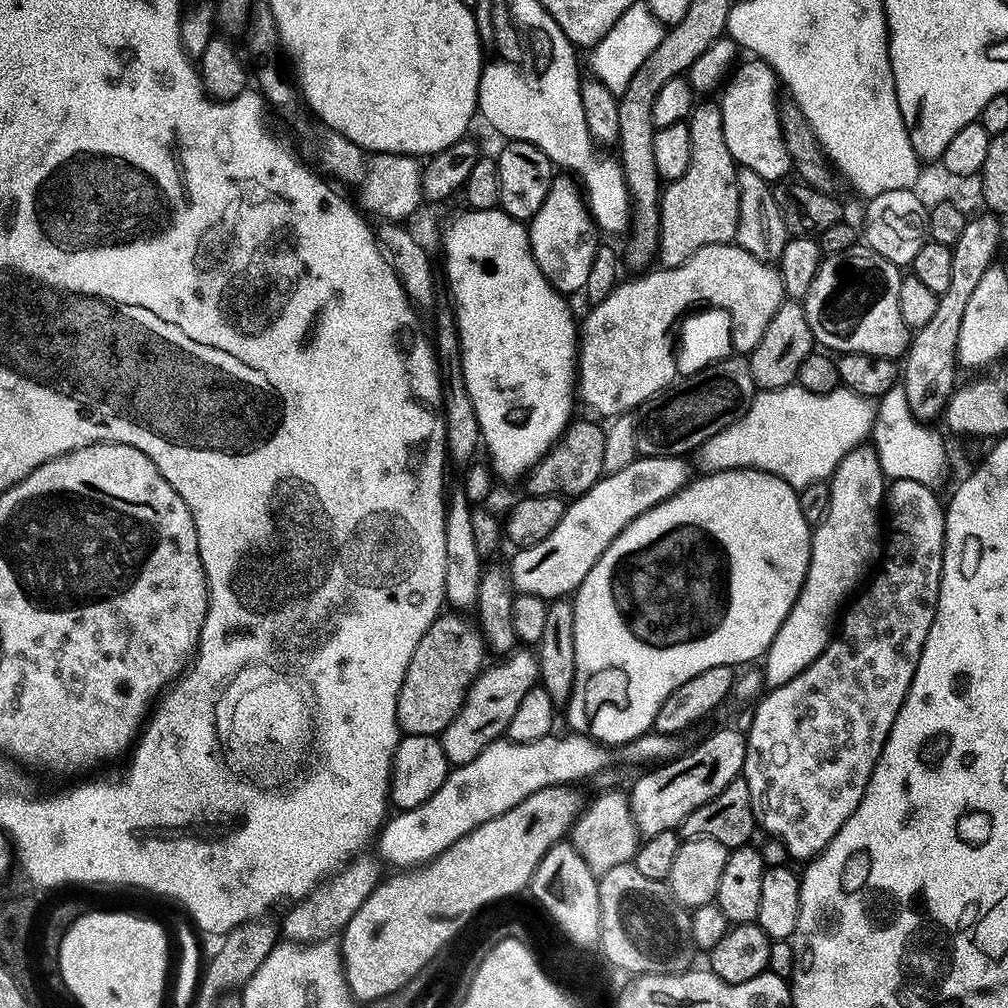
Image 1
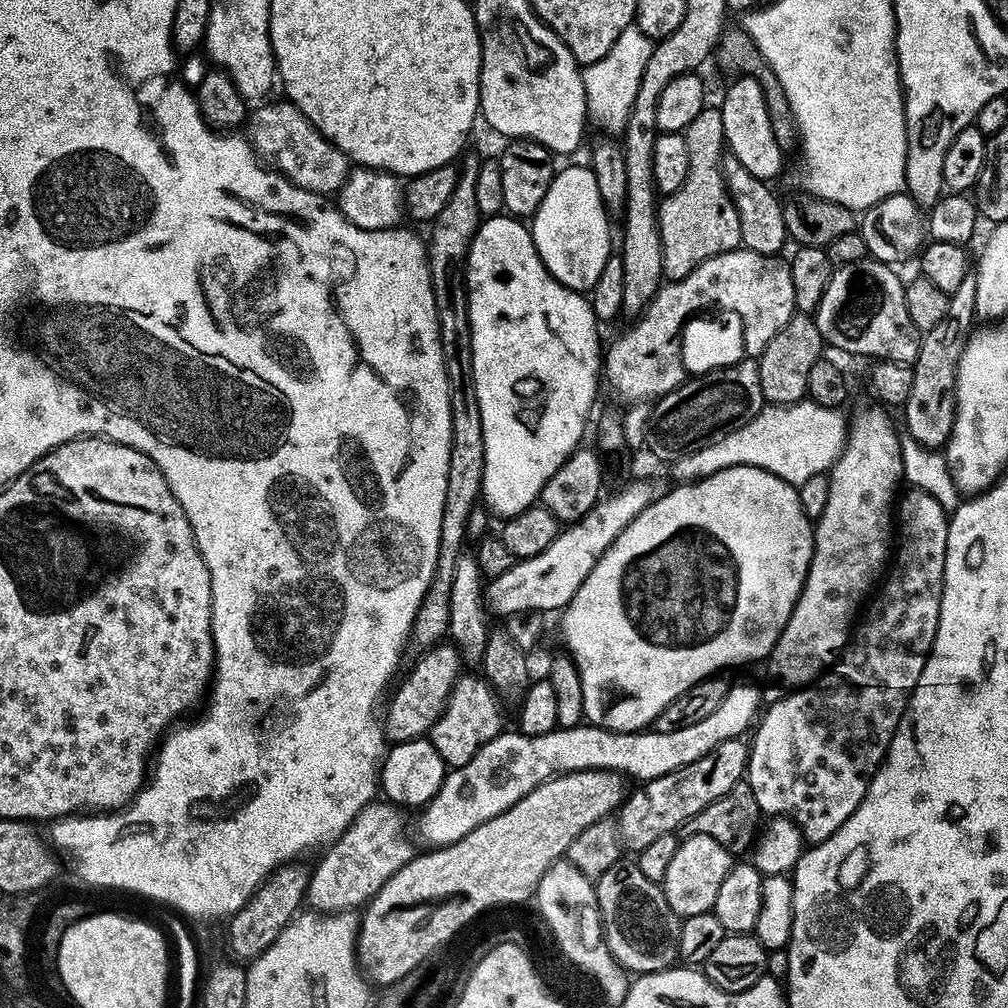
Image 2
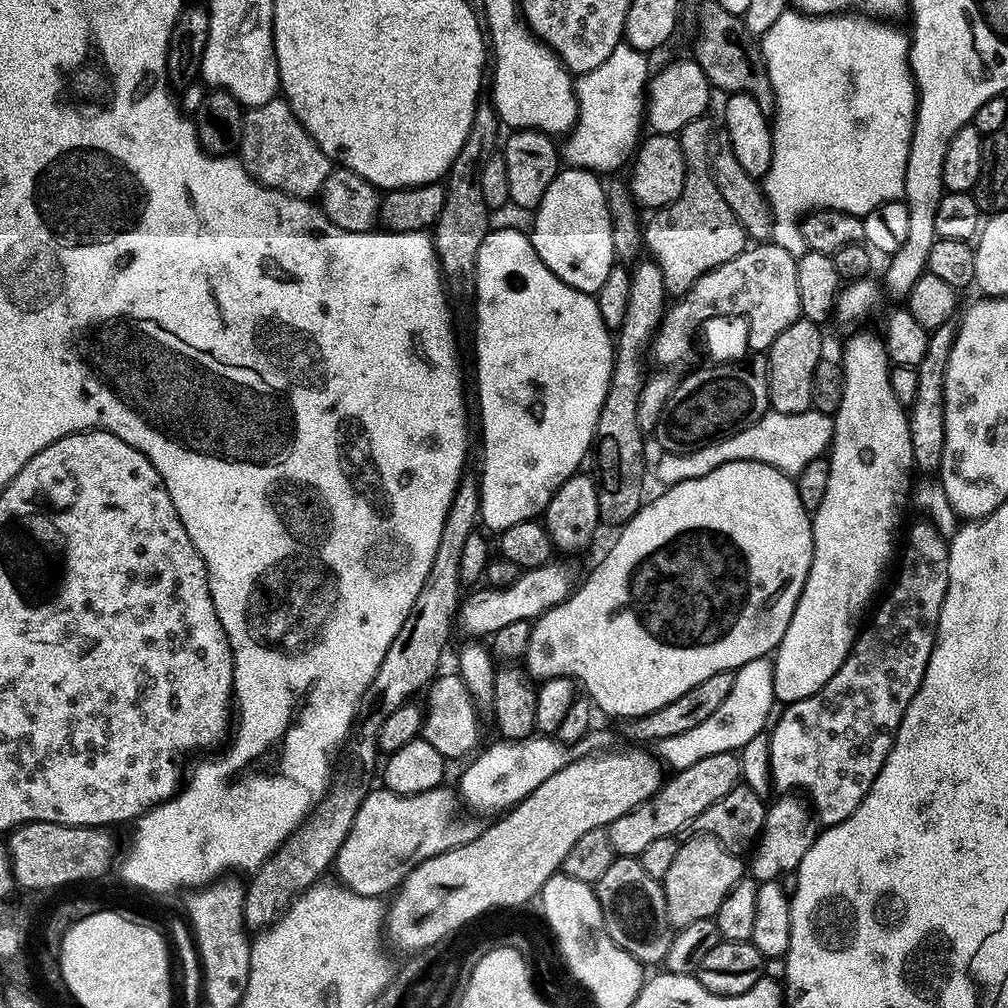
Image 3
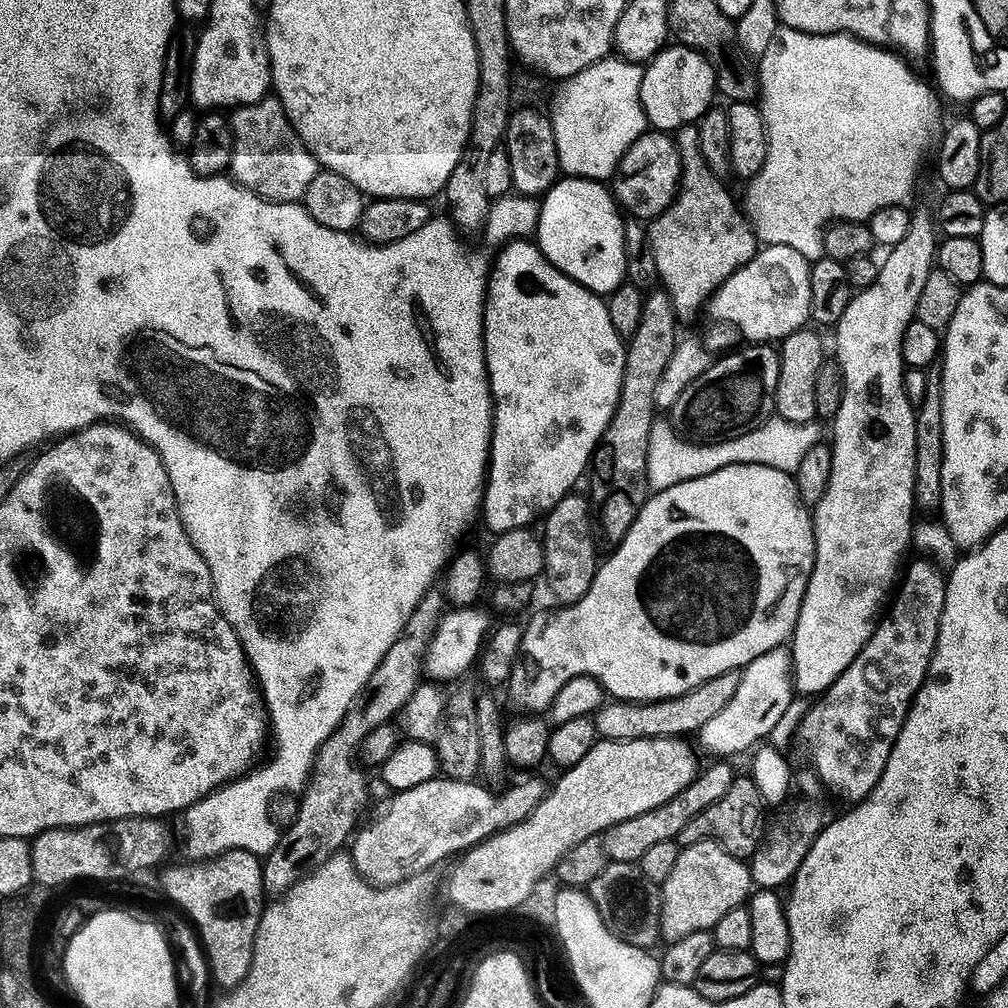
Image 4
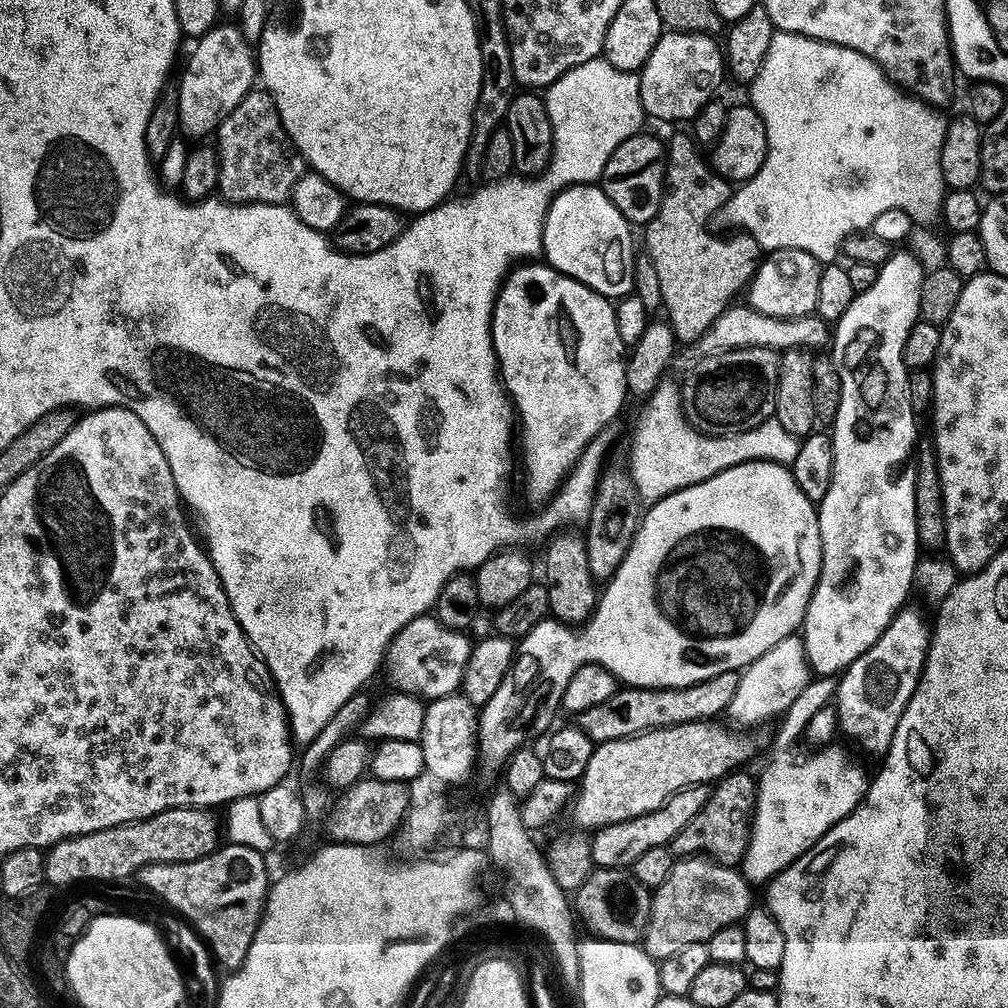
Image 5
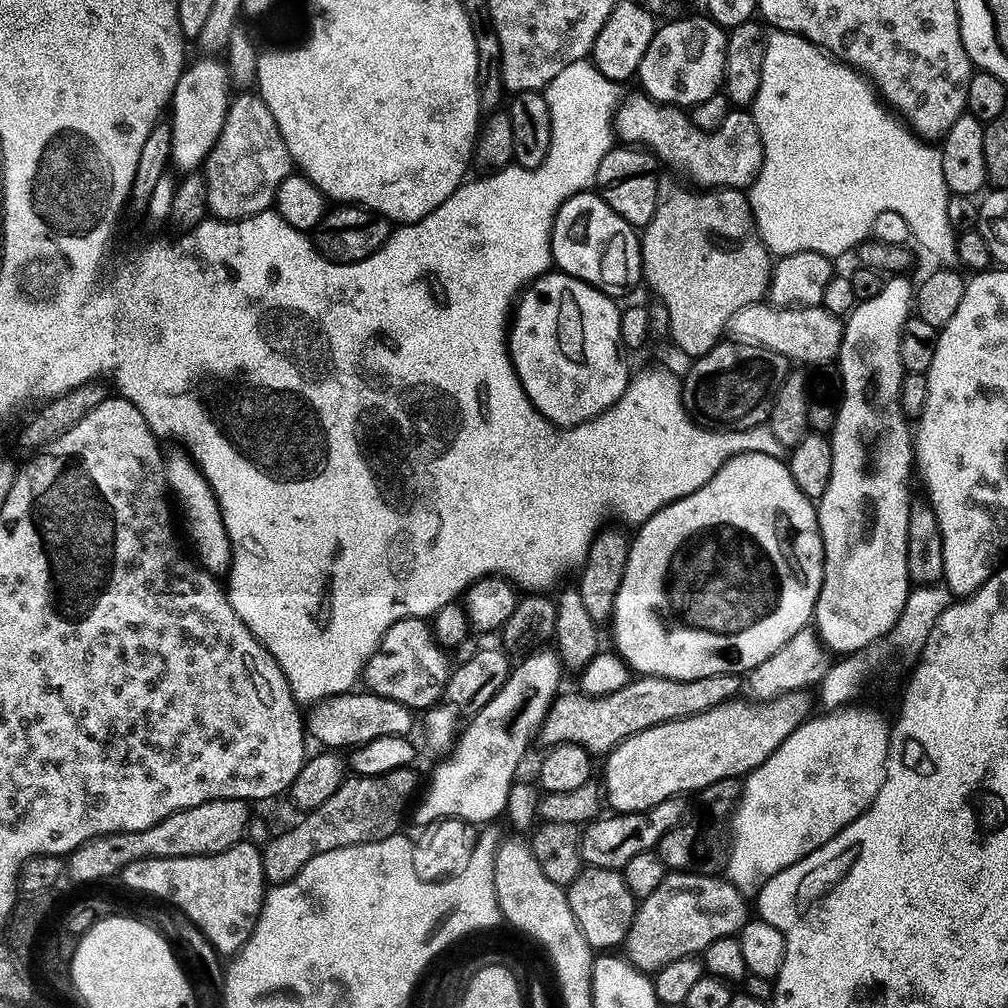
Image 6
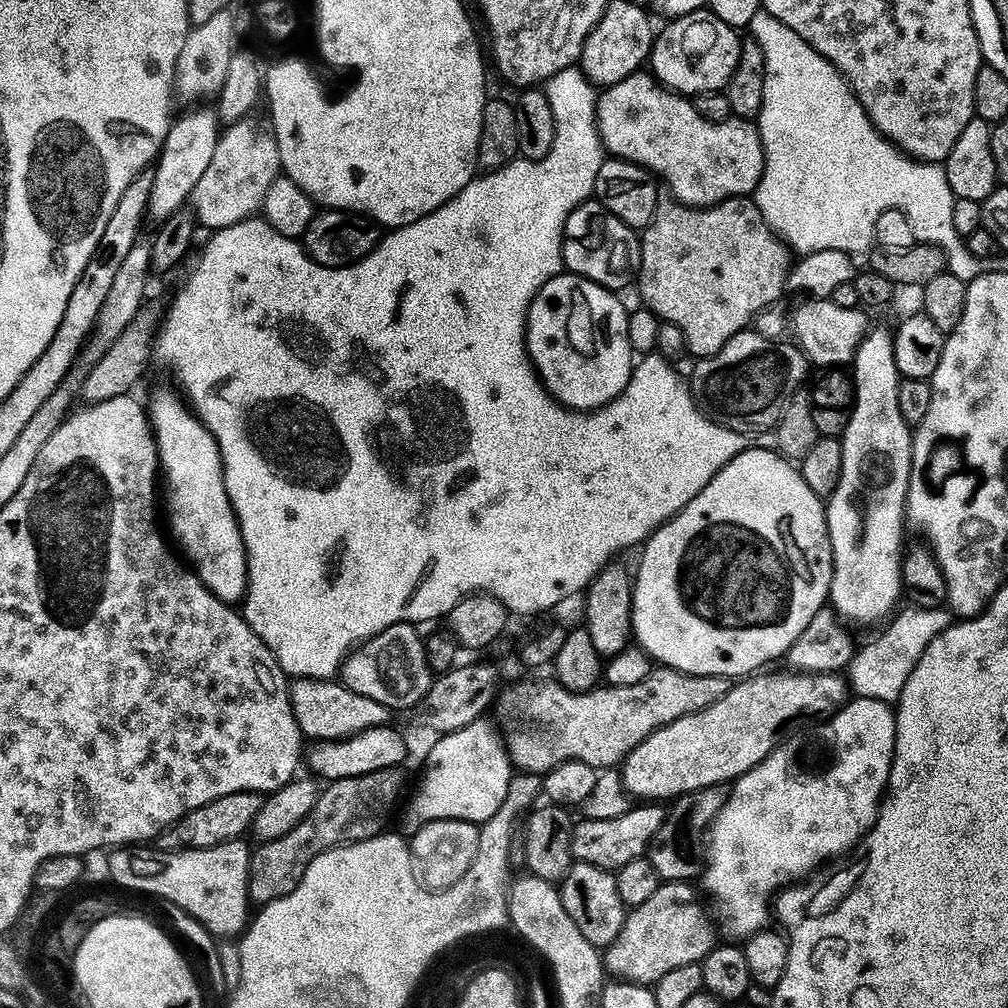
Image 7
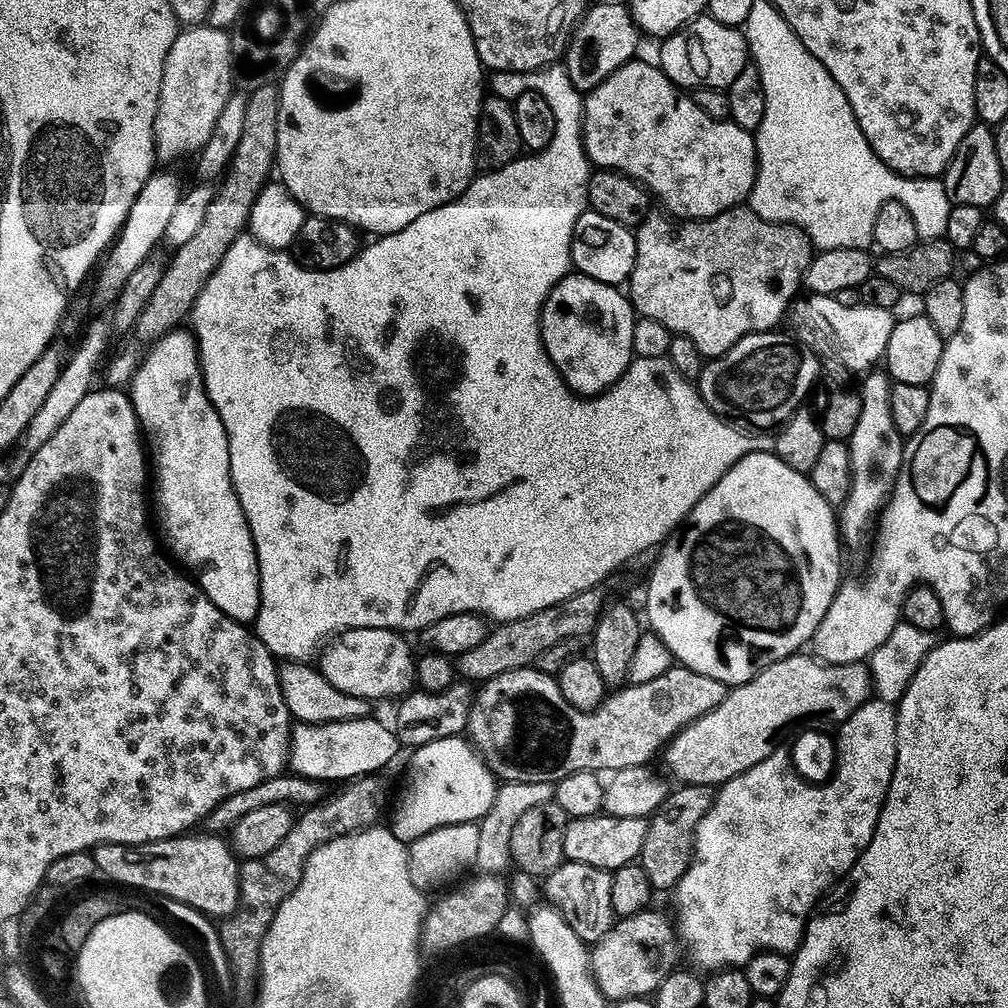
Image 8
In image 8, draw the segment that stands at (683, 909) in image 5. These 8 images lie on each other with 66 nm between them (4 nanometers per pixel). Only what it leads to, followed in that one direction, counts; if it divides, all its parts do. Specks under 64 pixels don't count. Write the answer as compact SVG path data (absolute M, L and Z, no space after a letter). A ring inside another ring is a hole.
M645 910L633 916L621 916L613 923L612 928L603 938L596 941L590 948L590 967L592 975L596 977L596 983L600 986L600 992L605 999L619 1002L630 998L646 998L653 995L660 983L676 967L676 959L682 956L682 944L678 939L671 919L668 920L660 912Z

